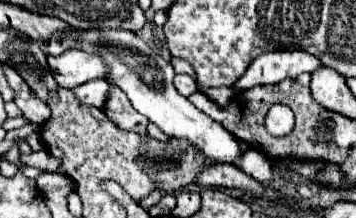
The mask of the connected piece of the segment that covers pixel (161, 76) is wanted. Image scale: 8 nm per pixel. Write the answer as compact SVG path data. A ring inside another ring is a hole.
M98 28L84 30L84 32L76 30L74 40L70 36L66 36L64 40L50 40L48 54L60 56L66 48L80 48L80 50L94 52L94 54L98 52L106 60L106 64L110 66L108 82L118 84L124 90L124 94L128 94L128 100L132 102L132 106L140 114L144 114L150 122L154 122L164 134L168 134L172 138L188 140L210 162L232 164L232 166L244 170L248 176L252 176L258 182L272 180L272 166L266 160L266 156L260 154L258 150L252 150L252 148L240 152L240 142L220 122L214 122L202 110L192 106L192 102L188 98L178 94L178 90L172 84L172 78L174 78L172 64L164 56L156 54L136 32L98 30Z

